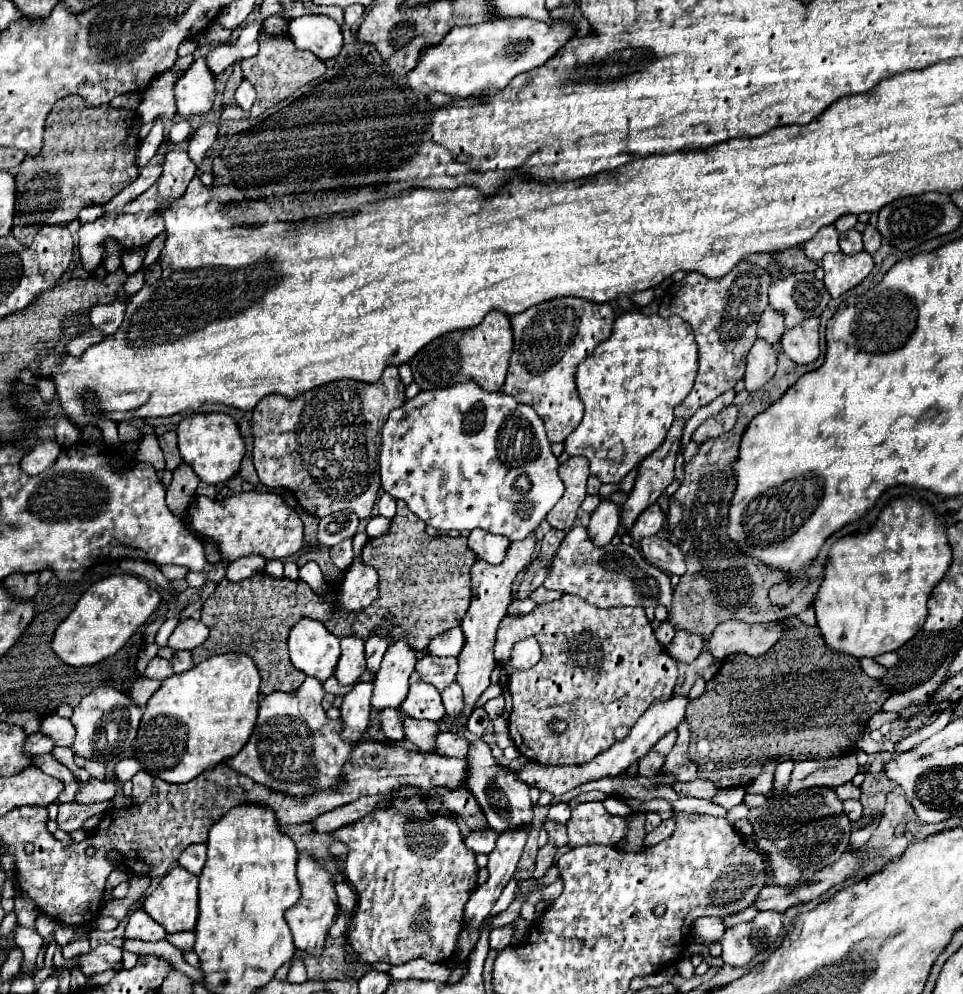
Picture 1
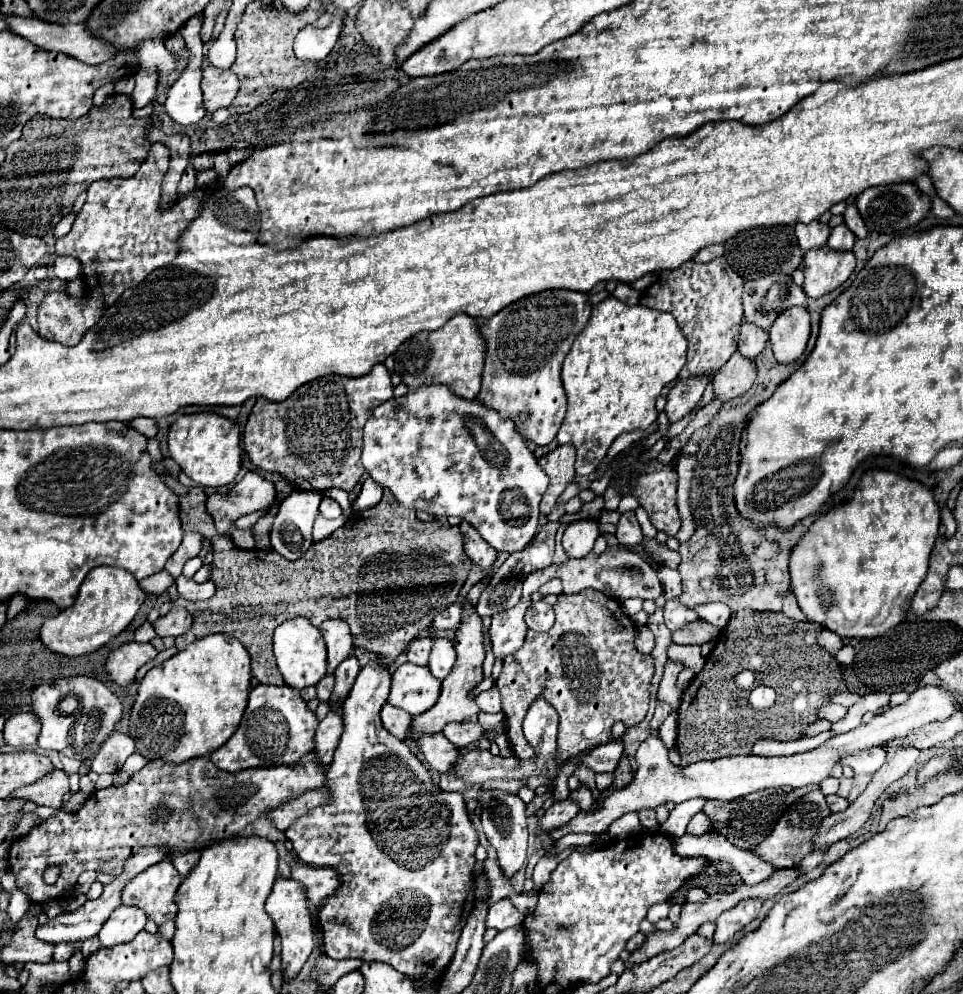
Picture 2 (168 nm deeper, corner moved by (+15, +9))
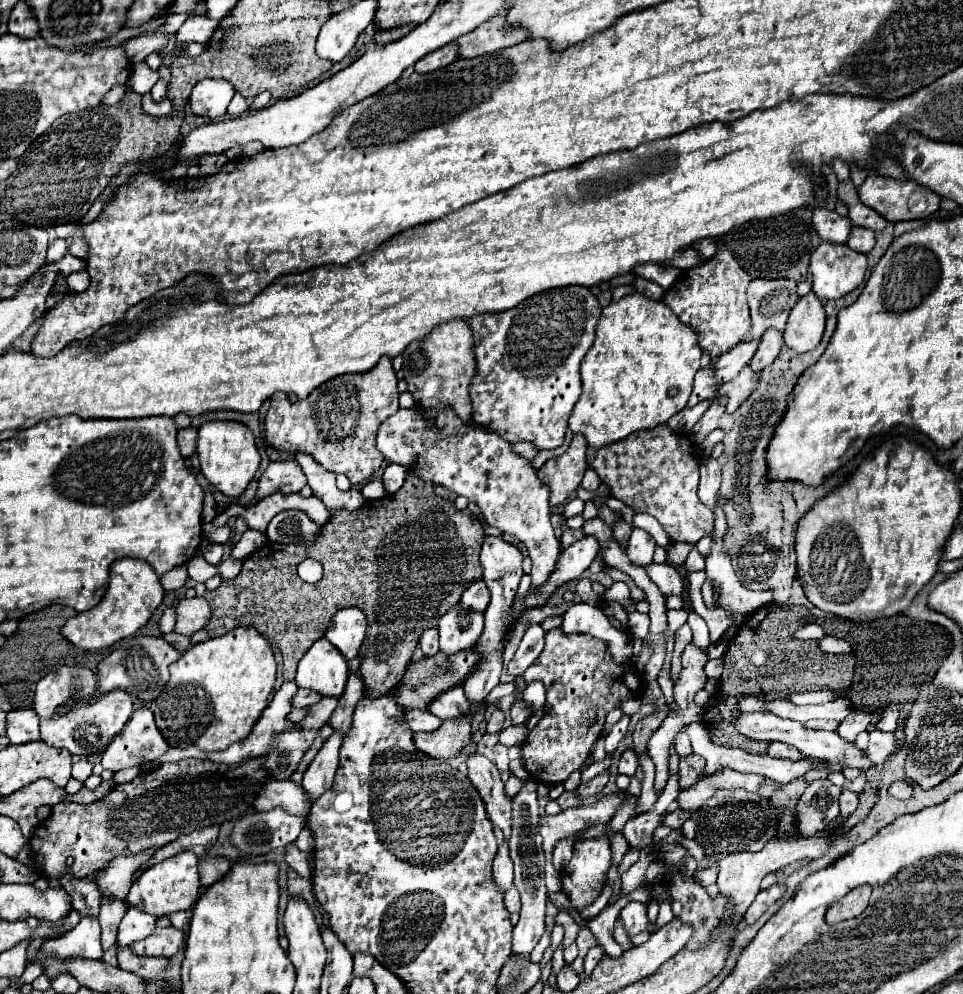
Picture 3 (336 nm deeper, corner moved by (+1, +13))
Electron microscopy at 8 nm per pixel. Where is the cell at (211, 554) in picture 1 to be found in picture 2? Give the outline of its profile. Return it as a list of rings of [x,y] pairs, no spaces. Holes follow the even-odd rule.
[[[189,488],[185,496],[179,496],[179,518],[183,532],[197,532],[209,540],[213,548],[213,568],[209,580],[215,584],[217,592],[205,602],[191,602],[187,606],[193,616],[193,626],[189,632],[175,638],[175,648],[185,650],[187,644],[217,632],[233,636],[247,648],[251,656],[251,674],[259,684],[285,684],[273,656],[273,630],[281,622],[295,616],[305,616],[316,627],[328,618],[345,620],[351,628],[353,644],[357,648],[375,650],[381,654],[381,662],[389,666],[421,630],[429,628],[435,614],[459,600],[459,592],[471,570],[471,560],[463,550],[463,536],[459,526],[419,522],[415,510],[403,508],[389,490],[385,490],[383,500],[375,508],[357,514],[353,512],[345,526],[341,526],[329,538],[315,542],[305,552],[305,556],[295,562],[281,558],[273,550],[243,550],[231,544],[231,538],[215,532],[215,524],[205,512],[205,498],[207,496],[201,488]]]

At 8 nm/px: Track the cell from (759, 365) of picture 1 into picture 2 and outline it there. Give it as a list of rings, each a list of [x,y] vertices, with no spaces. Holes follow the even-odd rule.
[[[733,352],[733,356],[727,360],[727,364],[713,376],[713,390],[715,398],[721,402],[727,402],[731,398],[737,398],[753,386],[757,376],[755,362],[749,362],[749,358],[741,358],[741,352]]]

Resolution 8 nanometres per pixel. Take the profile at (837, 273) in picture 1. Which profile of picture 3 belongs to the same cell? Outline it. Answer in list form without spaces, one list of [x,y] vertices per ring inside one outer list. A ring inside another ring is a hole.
[[[821,242],[811,254],[809,270],[813,276],[813,292],[821,300],[841,298],[865,280],[867,256],[851,250],[847,244]]]

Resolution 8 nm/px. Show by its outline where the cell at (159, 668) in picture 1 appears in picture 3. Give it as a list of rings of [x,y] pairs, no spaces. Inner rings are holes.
[[[139,636],[123,642],[119,648],[115,648],[105,660],[97,666],[97,678],[99,678],[99,692],[111,692],[111,690],[127,690],[127,694],[143,700],[153,702],[161,690],[165,688],[169,680],[169,664],[179,658],[179,652],[163,640],[163,636]]]

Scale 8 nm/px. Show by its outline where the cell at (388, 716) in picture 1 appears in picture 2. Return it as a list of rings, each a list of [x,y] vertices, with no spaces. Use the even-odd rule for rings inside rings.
[[[385,704],[381,708],[381,722],[383,722],[383,726],[385,726],[385,730],[389,734],[393,734],[395,738],[403,740],[405,734],[407,734],[407,728],[413,722],[413,716],[409,716],[405,710],[393,708],[391,704]]]

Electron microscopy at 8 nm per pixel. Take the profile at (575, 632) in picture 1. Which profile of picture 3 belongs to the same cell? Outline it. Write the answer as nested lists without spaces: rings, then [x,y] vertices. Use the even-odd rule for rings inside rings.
[[[561,628],[547,632],[545,650],[523,674],[527,684],[535,678],[543,680],[547,690],[545,716],[523,742],[521,758],[531,780],[539,784],[563,784],[591,754],[607,712],[621,706],[623,700],[639,698],[643,680],[637,676],[633,664],[615,664],[611,660],[607,642],[587,634],[563,634]]]

